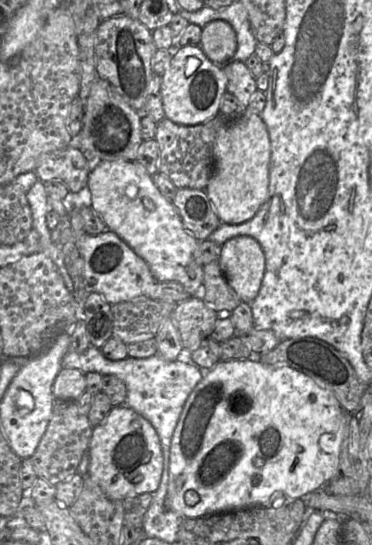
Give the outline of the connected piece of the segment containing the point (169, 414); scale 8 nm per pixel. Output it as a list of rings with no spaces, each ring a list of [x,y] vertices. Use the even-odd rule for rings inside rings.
[[[93,345],[84,353],[68,351],[63,357],[62,368],[78,369],[84,374],[97,372],[103,376],[114,375],[121,379],[127,389],[125,405],[147,419],[155,428],[162,447],[163,468],[170,468],[170,449],[175,428],[187,398],[204,377],[205,370],[201,370],[184,357],[168,361],[159,355],[142,359],[128,356],[123,360],[112,361]]]

